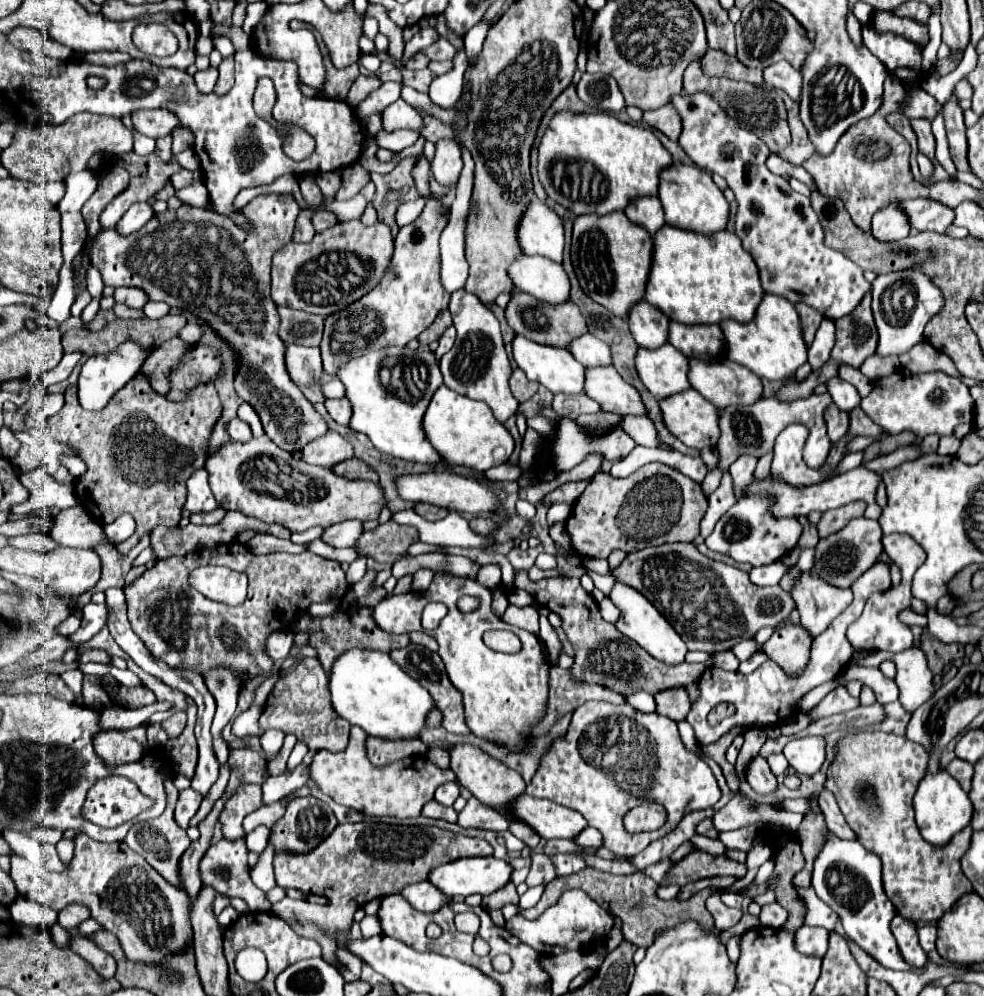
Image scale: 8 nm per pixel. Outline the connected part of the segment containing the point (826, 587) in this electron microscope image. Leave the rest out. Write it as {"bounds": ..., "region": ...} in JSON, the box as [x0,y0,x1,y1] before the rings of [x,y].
{"bounds":[792,572,852,638],"region":[[[804,572],[792,590],[792,598],[800,610],[802,626],[808,630],[810,638],[816,638],[816,634],[822,634],[830,622],[848,608],[852,590],[832,586],[822,578]]]}

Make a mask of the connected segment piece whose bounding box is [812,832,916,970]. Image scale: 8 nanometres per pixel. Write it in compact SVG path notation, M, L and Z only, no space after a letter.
M828 832L826 842L814 860L812 888L816 896L840 916L846 934L874 960L892 970L916 970L914 966L908 966L904 958L900 958L896 940L890 932L890 920L894 918L896 910L882 890L880 858L876 854L860 846L856 840L842 840Z

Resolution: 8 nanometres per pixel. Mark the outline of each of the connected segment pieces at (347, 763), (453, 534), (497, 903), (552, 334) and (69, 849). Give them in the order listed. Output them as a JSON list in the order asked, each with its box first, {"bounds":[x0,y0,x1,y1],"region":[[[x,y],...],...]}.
[{"bounds":[312,726,456,818],"region":[[[352,726],[346,750],[342,750],[340,754],[320,750],[312,758],[314,784],[342,806],[358,810],[366,816],[416,818],[420,816],[422,806],[434,798],[434,790],[440,784],[456,780],[456,774],[450,768],[442,770],[424,756],[408,756],[400,762],[390,762],[388,766],[374,766],[372,762],[368,762],[368,756],[364,756],[366,736],[368,734],[364,734],[360,726]]]},{"bounds":[392,510,492,546],"region":[[[402,510],[392,516],[394,522],[400,524],[412,524],[420,532],[420,542],[432,544],[432,546],[482,546],[486,542],[492,542],[476,532],[472,532],[468,526],[464,526],[464,518],[458,512],[450,512],[446,518],[438,522],[430,522],[422,516],[418,516],[414,510]]]},{"bounds":[482,868,718,948],"region":[[[586,868],[586,870],[580,870],[580,872],[576,872],[576,874],[568,874],[568,876],[558,876],[558,878],[554,878],[554,880],[552,880],[552,882],[550,882],[550,884],[548,884],[548,888],[546,888],[546,892],[544,892],[544,894],[542,894],[542,898],[540,898],[540,902],[538,902],[538,904],[536,904],[536,906],[534,906],[534,908],[532,908],[532,910],[522,910],[522,909],[520,909],[520,908],[518,908],[518,902],[519,902],[519,896],[518,896],[518,895],[516,895],[516,894],[515,894],[515,889],[516,889],[516,886],[515,886],[515,885],[514,885],[514,884],[513,884],[513,883],[512,883],[512,882],[509,882],[509,883],[508,883],[508,884],[507,884],[507,885],[506,885],[506,886],[504,886],[504,888],[500,888],[500,890],[498,890],[498,892],[492,892],[492,894],[488,894],[488,896],[484,896],[484,902],[482,902],[482,906],[484,906],[484,908],[488,908],[488,910],[489,910],[489,911],[491,911],[491,910],[498,910],[498,909],[501,909],[501,908],[502,908],[502,907],[504,907],[504,906],[505,906],[505,905],[507,905],[507,904],[514,904],[514,905],[515,905],[515,906],[517,906],[517,909],[518,909],[518,913],[519,913],[519,914],[522,914],[522,916],[524,916],[524,918],[530,918],[530,920],[534,920],[534,918],[538,918],[538,916],[540,916],[540,914],[542,914],[542,912],[544,912],[544,910],[546,910],[546,908],[550,908],[550,906],[552,906],[552,904],[556,904],[556,902],[558,902],[558,898],[560,898],[560,896],[562,896],[562,892],[566,892],[566,890],[572,890],[572,888],[580,888],[580,890],[584,890],[584,892],[586,892],[586,894],[588,894],[588,896],[590,896],[590,898],[592,898],[592,900],[594,900],[594,902],[598,902],[598,904],[600,904],[600,906],[602,906],[602,908],[604,908],[604,910],[608,910],[608,914],[614,914],[614,916],[620,916],[620,918],[622,918],[622,922],[624,922],[624,926],[626,926],[626,928],[622,928],[622,932],[624,932],[624,938],[626,938],[626,940],[630,940],[630,942],[632,942],[632,944],[636,944],[636,946],[644,946],[644,948],[648,948],[648,946],[650,946],[650,944],[652,944],[652,943],[653,943],[653,941],[654,941],[654,932],[656,932],[656,930],[658,930],[658,928],[672,928],[672,926],[676,926],[676,924],[680,924],[680,922],[684,922],[684,920],[688,920],[688,918],[694,918],[694,920],[700,920],[700,918],[704,918],[704,916],[708,916],[708,910],[706,910],[706,906],[704,906],[704,900],[706,900],[706,898],[708,898],[708,896],[710,896],[710,894],[712,894],[712,892],[716,892],[716,890],[718,890],[718,888],[706,888],[706,890],[700,890],[700,892],[698,892],[698,894],[694,894],[694,896],[692,896],[692,898],[690,898],[690,900],[682,900],[682,902],[678,902],[678,900],[668,900],[668,902],[666,902],[666,900],[660,900],[660,898],[656,898],[656,894],[654,894],[654,892],[652,892],[652,878],[648,878],[648,876],[644,876],[644,874],[642,874],[642,872],[640,872],[640,874],[630,874],[630,876],[614,876],[614,874],[608,874],[608,872],[602,872],[602,870],[596,870],[596,868]]]},{"bounds":[506,292,588,346],"region":[[[514,292],[508,306],[506,306],[506,322],[508,326],[516,332],[526,336],[528,340],[534,340],[538,344],[548,344],[548,346],[568,346],[570,340],[582,336],[588,332],[586,320],[580,314],[578,306],[574,306],[572,302],[564,302],[564,304],[546,304],[540,302],[536,298],[532,298],[530,294],[524,292]]]},{"bounds":[58,838,74,864],"region":[[[62,838],[58,842],[58,854],[60,854],[60,860],[64,864],[68,864],[72,860],[72,854],[74,854],[74,842],[72,842],[72,838]]]}]

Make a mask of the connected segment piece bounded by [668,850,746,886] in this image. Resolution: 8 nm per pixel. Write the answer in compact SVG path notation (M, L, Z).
M696 850L684 856L678 864L674 864L674 868L670 870L668 884L684 886L700 878L714 878L714 876L744 878L744 874L746 874L746 864L740 864L726 856L712 856L704 850Z

